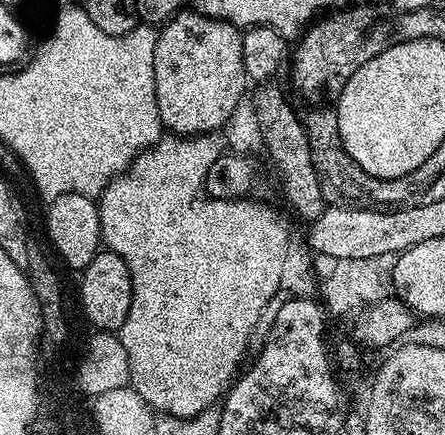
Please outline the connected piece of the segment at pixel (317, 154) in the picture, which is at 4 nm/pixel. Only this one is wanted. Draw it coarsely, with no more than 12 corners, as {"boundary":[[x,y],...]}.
{"boundary":[[332,108],[305,113],[315,170],[358,206],[397,207],[402,177],[373,177],[343,149]]}

